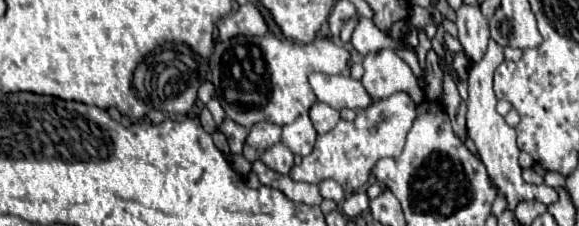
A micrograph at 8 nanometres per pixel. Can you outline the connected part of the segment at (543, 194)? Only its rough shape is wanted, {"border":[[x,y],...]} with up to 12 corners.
{"border":[[489,40],[469,68],[467,132],[511,210],[557,202],[521,178],[515,130],[495,110],[493,72],[503,48]]}

